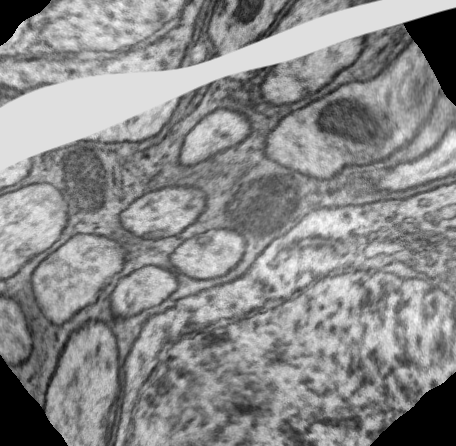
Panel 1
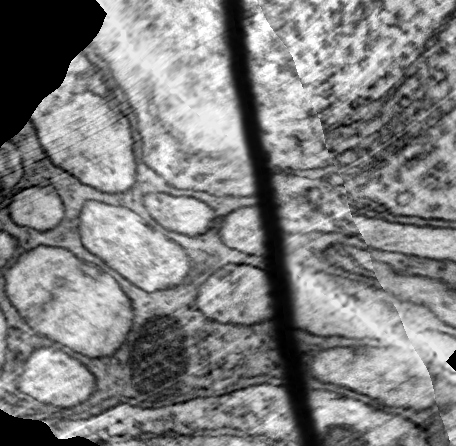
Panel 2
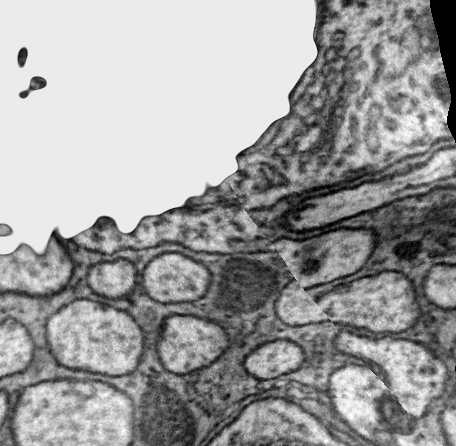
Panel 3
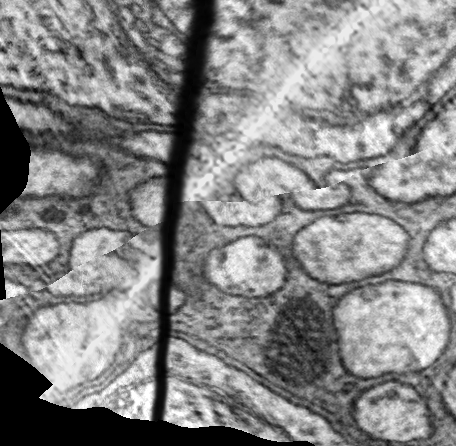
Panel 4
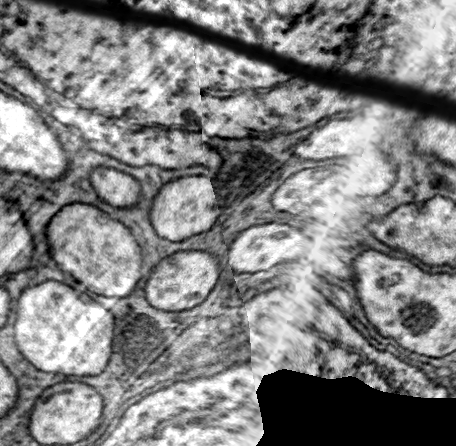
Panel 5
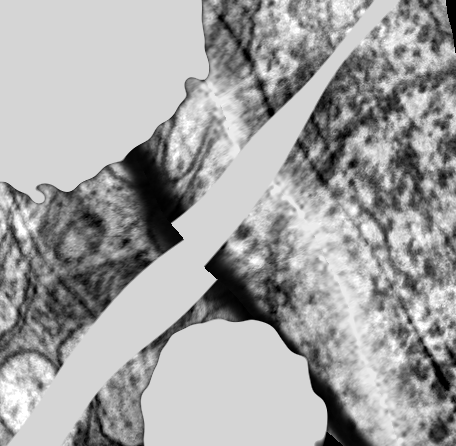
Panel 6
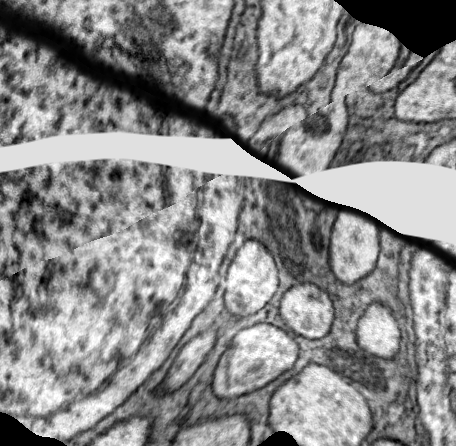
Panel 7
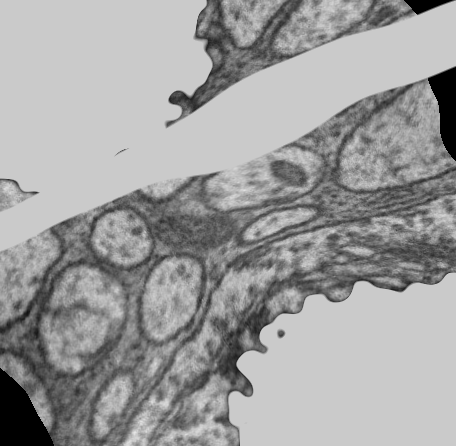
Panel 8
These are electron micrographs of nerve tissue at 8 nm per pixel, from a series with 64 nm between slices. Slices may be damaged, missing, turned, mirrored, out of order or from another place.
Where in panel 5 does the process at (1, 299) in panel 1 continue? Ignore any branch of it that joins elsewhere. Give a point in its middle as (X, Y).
(0, 241)

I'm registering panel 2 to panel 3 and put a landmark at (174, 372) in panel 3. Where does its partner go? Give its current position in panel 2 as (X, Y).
(196, 314)

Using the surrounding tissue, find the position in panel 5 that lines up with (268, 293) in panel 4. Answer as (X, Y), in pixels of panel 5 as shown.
(168, 309)

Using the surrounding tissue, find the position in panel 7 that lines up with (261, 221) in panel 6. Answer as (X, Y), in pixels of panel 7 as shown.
(180, 182)

